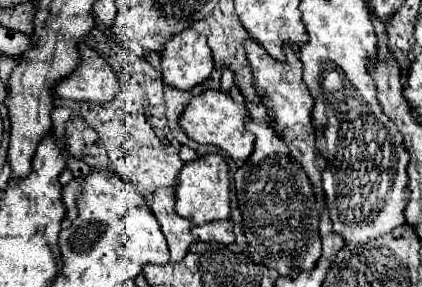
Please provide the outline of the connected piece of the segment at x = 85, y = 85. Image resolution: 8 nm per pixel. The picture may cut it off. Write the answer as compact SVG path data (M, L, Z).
M85 45L77 47L81 55L79 65L69 73L69 77L57 81L53 91L65 99L91 101L91 103L111 101L121 89L115 71L93 49Z

